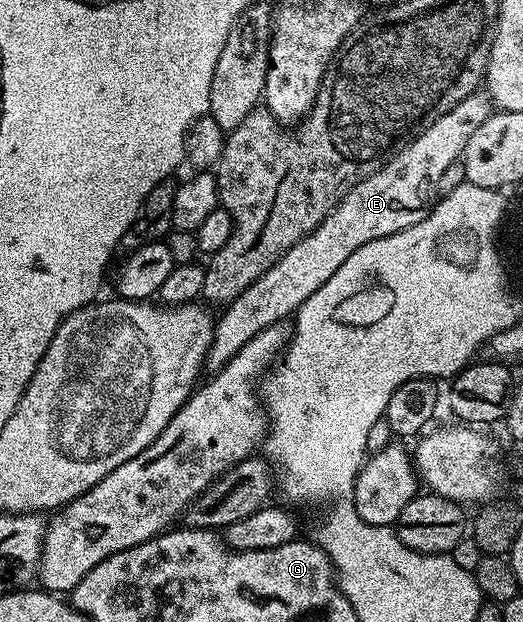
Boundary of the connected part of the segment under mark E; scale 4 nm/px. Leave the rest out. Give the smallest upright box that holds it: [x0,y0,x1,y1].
[207,91,494,374]

